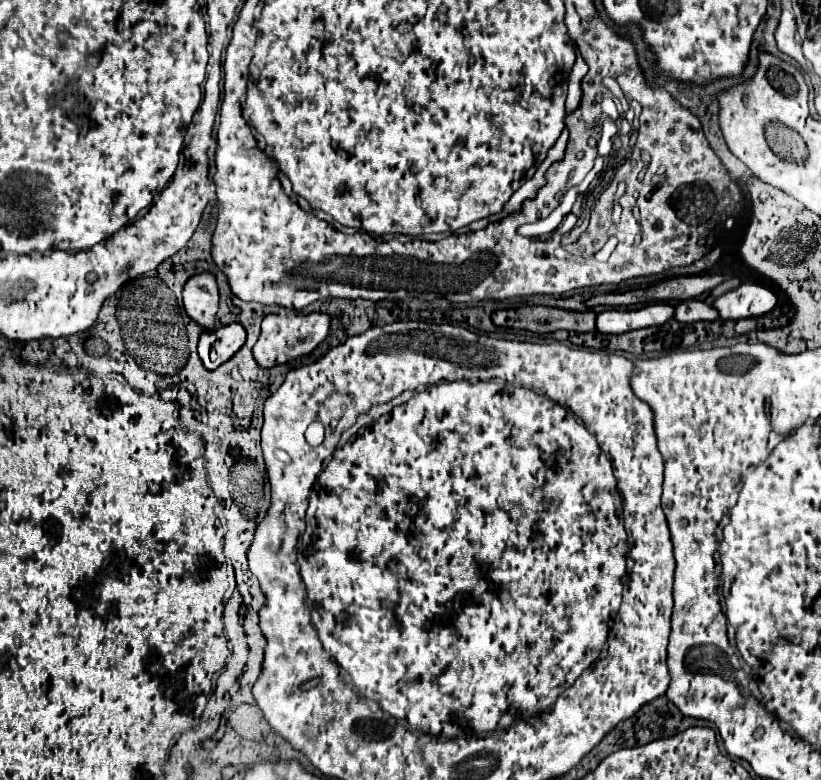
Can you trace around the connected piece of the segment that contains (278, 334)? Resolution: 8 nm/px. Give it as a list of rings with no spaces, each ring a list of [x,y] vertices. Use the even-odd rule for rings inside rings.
[[[313,312],[313,314],[305,314],[305,316],[269,314],[263,318],[261,336],[259,336],[257,344],[253,346],[253,356],[263,368],[295,360],[295,358],[305,356],[311,350],[315,350],[329,336],[329,328],[331,328],[331,316],[321,314],[321,312]]]

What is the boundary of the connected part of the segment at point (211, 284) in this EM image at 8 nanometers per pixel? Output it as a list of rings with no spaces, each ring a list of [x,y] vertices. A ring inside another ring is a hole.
[[[201,272],[185,282],[183,286],[185,312],[207,330],[213,330],[217,304],[219,304],[219,290],[213,274]]]

